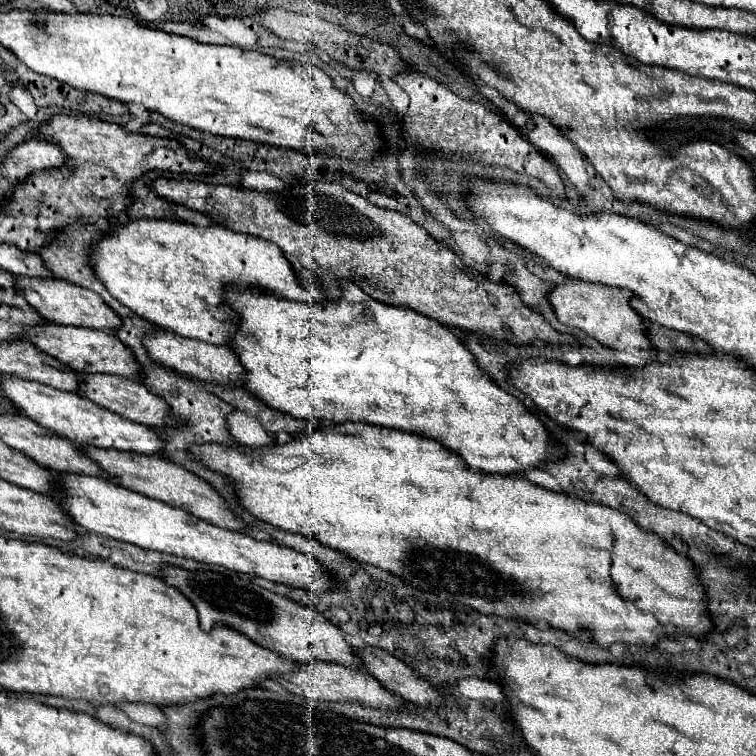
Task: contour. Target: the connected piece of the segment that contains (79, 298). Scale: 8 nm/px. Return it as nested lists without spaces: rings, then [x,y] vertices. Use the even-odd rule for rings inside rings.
[[[17,277],[17,287],[29,303],[47,319],[59,325],[75,325],[75,327],[89,327],[89,329],[105,329],[105,331],[117,331],[121,329],[121,317],[103,301],[101,295],[73,285],[63,279],[53,279],[53,281],[35,281],[33,277]]]

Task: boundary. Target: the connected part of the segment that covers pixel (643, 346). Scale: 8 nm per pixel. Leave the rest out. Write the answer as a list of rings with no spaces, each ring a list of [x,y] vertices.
[[[565,279],[555,283],[549,301],[555,307],[557,319],[565,325],[573,325],[587,335],[595,337],[599,343],[615,349],[615,351],[649,351],[653,349],[647,327],[643,325],[643,317],[629,305],[633,293],[619,287],[605,287],[601,283],[583,283],[577,279]]]

